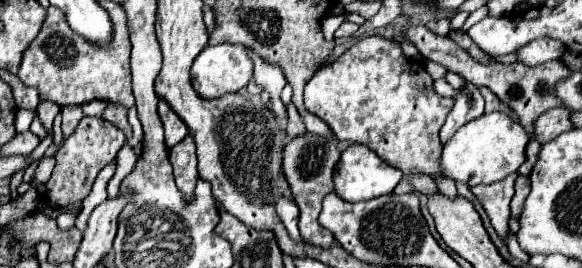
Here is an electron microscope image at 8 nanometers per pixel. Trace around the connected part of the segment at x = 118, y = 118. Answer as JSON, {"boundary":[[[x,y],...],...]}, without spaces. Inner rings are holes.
{"boundary":[[[110,104],[110,106],[104,110],[104,116],[102,116],[102,118],[114,122],[114,124],[126,134],[126,138],[130,138],[132,128],[130,128],[130,124],[128,124],[128,108],[124,108],[124,106],[116,106],[116,104]]]}

